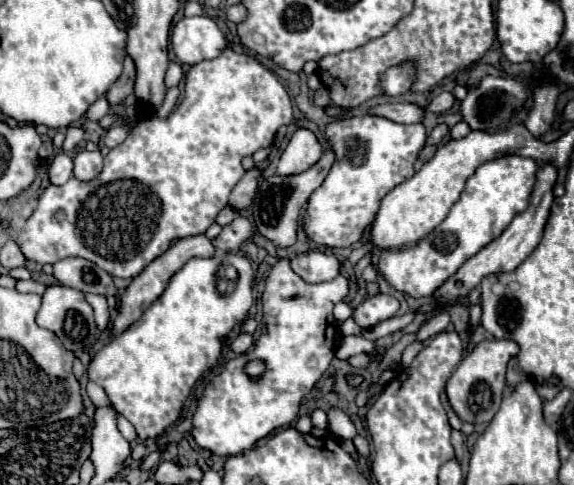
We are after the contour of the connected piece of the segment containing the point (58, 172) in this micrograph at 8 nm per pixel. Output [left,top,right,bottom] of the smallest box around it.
[48,153,72,185]

